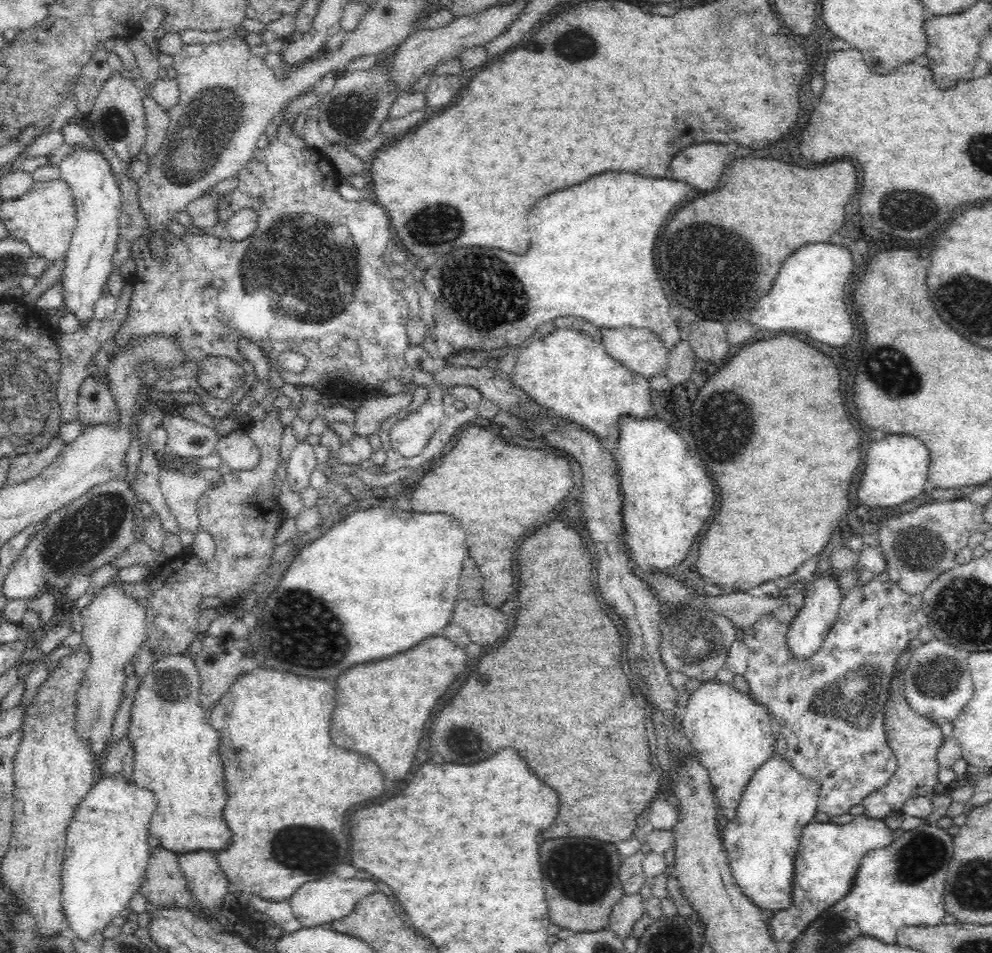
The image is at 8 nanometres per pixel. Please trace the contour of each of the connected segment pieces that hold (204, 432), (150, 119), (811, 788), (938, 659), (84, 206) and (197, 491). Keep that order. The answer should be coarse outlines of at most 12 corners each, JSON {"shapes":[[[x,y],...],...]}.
{"shapes":[[[167,409],[163,452],[176,458],[216,453],[224,436]],[[149,95],[142,100],[146,136],[135,156],[155,159],[169,127],[169,113]],[[776,755],[721,838],[736,884],[792,906],[796,852],[820,784]],[[933,638],[909,655],[912,711],[944,728],[937,761],[963,757],[948,736],[973,695],[970,652]],[[97,150],[59,163],[77,210],[64,312],[95,319],[119,237],[121,190]],[[161,470],[158,481],[178,526],[200,532],[200,474]]]}

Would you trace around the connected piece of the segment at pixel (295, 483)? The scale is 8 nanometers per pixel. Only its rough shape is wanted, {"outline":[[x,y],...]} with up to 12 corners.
{"outline":[[298,443],[286,463],[286,484],[299,494],[318,469],[313,446]]}

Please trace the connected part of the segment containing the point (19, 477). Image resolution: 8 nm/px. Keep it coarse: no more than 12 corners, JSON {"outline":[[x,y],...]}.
{"outline":[[56,436],[40,452],[11,457],[6,485],[36,478],[65,446]]}

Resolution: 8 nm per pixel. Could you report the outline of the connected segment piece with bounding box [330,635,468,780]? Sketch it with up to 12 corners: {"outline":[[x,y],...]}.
{"outline":[[436,635],[336,680],[332,742],[406,778],[464,648]]}

